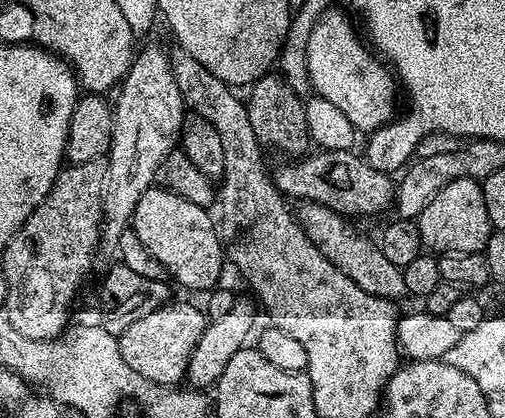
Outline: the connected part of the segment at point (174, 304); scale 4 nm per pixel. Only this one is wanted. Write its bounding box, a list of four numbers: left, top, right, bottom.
[117,300,208,386]

